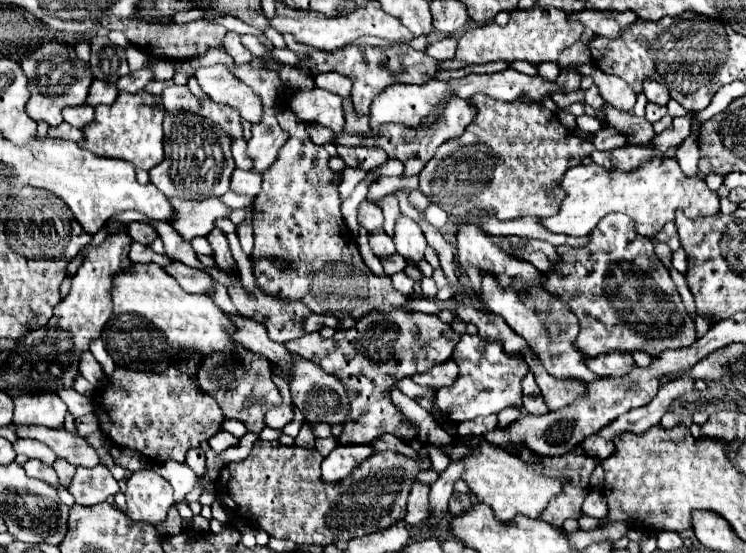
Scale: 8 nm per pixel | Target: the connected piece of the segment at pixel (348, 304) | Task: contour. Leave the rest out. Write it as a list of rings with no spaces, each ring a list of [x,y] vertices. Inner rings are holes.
[[[290,110],[278,112],[276,118],[278,124],[288,130],[290,138],[282,146],[276,162],[264,172],[262,192],[254,200],[252,258],[258,260],[254,264],[256,284],[272,296],[304,302],[312,312],[332,314],[336,318],[360,318],[376,310],[382,302],[404,306],[410,296],[400,294],[388,276],[370,274],[360,260],[356,240],[348,234],[340,214],[340,182],[334,182],[334,178],[340,180],[340,174],[328,168],[330,154],[310,142],[304,124],[298,122]],[[268,258],[284,258],[292,262],[292,270],[282,272],[272,262],[260,262]]]

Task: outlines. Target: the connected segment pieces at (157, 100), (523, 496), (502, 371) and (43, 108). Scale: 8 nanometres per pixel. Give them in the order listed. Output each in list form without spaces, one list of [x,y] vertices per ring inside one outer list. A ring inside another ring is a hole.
[[[140,90],[138,94],[120,92],[116,102],[110,106],[96,106],[96,118],[82,128],[84,148],[100,158],[122,158],[136,166],[140,182],[148,182],[148,172],[164,158],[162,150],[162,120],[164,106],[162,98]]]
[[[456,438],[452,444],[446,444],[442,448],[452,462],[458,458],[464,460],[462,480],[480,502],[488,504],[494,510],[494,516],[498,516],[500,522],[508,522],[516,514],[538,518],[550,498],[560,494],[562,490],[562,480],[544,476],[540,464],[526,464],[506,450],[490,446],[490,442],[482,442],[482,438],[466,438],[466,442],[462,442],[462,438]]]
[[[462,334],[454,348],[452,360],[460,368],[460,376],[450,388],[440,388],[436,394],[436,408],[444,412],[450,420],[462,422],[476,416],[496,414],[496,410],[516,404],[512,392],[522,392],[522,378],[528,372],[528,364],[522,356],[510,356],[498,342],[488,342],[478,334]],[[458,352],[458,354],[456,354]]]
[[[42,38],[34,50],[24,54],[20,60],[22,70],[30,78],[30,100],[26,104],[26,112],[36,120],[44,120],[50,126],[58,126],[62,122],[62,108],[64,106],[82,106],[86,102],[86,94],[90,82],[94,80],[92,70],[76,56],[72,44],[60,38]]]

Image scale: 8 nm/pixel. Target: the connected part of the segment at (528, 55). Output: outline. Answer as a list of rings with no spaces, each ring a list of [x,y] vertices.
[[[534,6],[530,10],[514,10],[510,22],[506,26],[484,24],[476,30],[468,30],[460,42],[458,52],[452,60],[440,62],[442,70],[460,70],[470,64],[486,64],[492,60],[526,60],[532,64],[556,62],[560,52],[580,40],[584,26],[580,22],[570,22],[568,14],[562,10],[554,10],[552,6]]]

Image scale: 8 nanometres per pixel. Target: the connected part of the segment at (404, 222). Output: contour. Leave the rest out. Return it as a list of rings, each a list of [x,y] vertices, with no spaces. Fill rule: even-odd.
[[[400,214],[396,220],[394,244],[396,244],[398,254],[412,260],[412,266],[418,266],[418,262],[424,258],[424,250],[426,250],[424,232],[412,218],[404,214]]]

